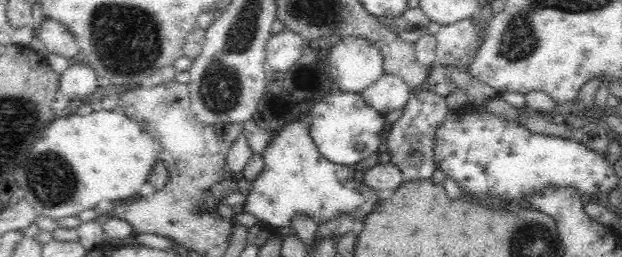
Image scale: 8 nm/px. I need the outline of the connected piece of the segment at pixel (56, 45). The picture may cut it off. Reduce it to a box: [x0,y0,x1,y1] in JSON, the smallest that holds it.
[32,18,79,58]

